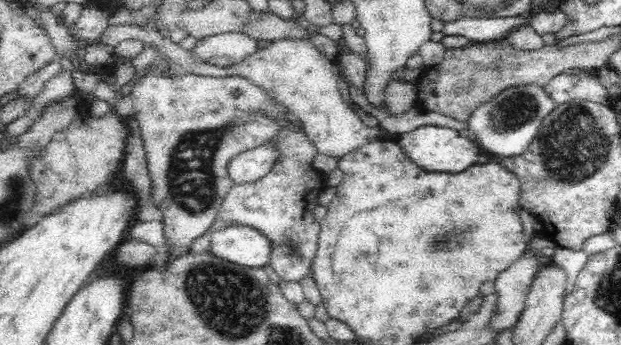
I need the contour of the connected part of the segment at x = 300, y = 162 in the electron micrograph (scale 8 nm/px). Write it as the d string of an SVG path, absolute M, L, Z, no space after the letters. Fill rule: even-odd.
M284 114L279 130L270 139L270 142L275 145L275 151L277 151L271 168L257 180L232 184L226 192L226 197L222 199L218 213L216 213L216 221L224 222L229 226L250 227L262 235L262 238L268 240L271 250L269 253L270 261L267 265L272 267L274 273L280 277L281 282L286 283L300 283L311 273L319 243L319 234L321 233L321 222L316 219L314 209L320 206L318 197L326 188L326 177L312 164L314 157L319 154L318 148L302 127L296 127L294 118L294 116Z

